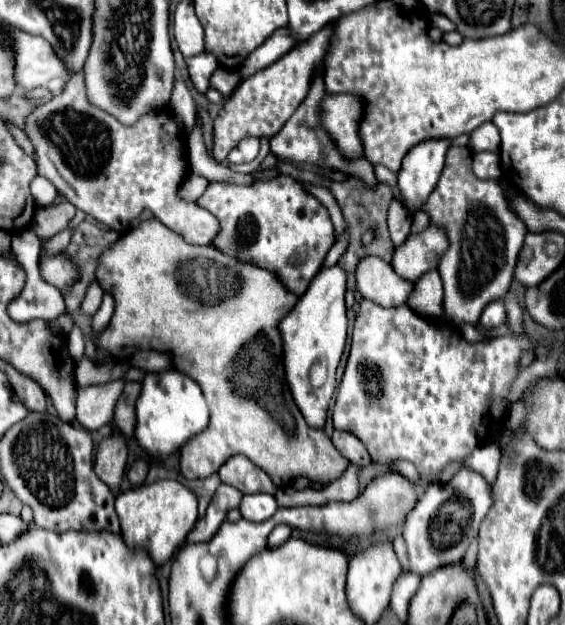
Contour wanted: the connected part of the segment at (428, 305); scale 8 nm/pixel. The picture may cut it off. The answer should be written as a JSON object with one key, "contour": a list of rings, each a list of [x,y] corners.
{"contour":[[[437,269],[425,273],[415,283],[415,291],[409,297],[409,307],[415,309],[419,315],[429,315],[429,317],[443,317],[443,285],[441,285],[441,275]]]}

